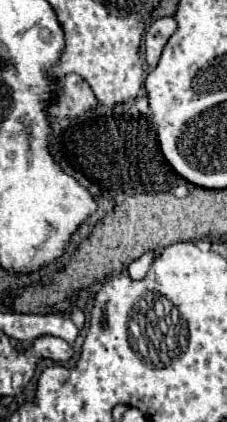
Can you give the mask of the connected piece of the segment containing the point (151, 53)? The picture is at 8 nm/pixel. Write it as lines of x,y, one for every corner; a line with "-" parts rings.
173,16
159,18
147,28
147,32
145,32
145,62
151,68
157,66
161,50
167,44
167,40
171,38
171,34
175,32
175,28
177,28
177,22

